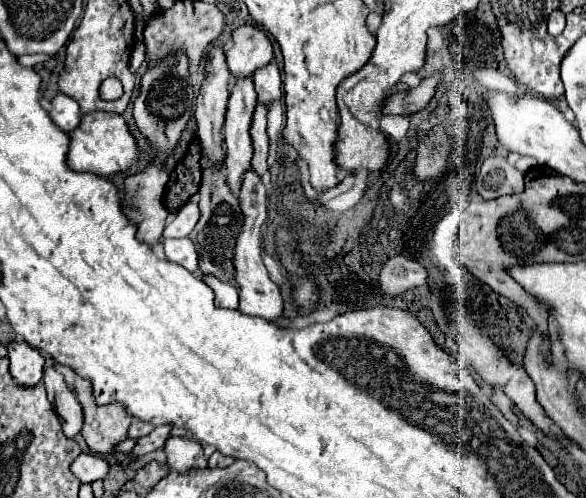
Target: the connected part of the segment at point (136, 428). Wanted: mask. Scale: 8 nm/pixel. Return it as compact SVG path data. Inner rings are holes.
M134 421L134 423L130 425L130 431L128 431L128 437L130 437L130 439L140 439L140 437L148 435L148 433L150 433L152 429L154 429L154 425L150 427L148 423L140 423L140 421Z

